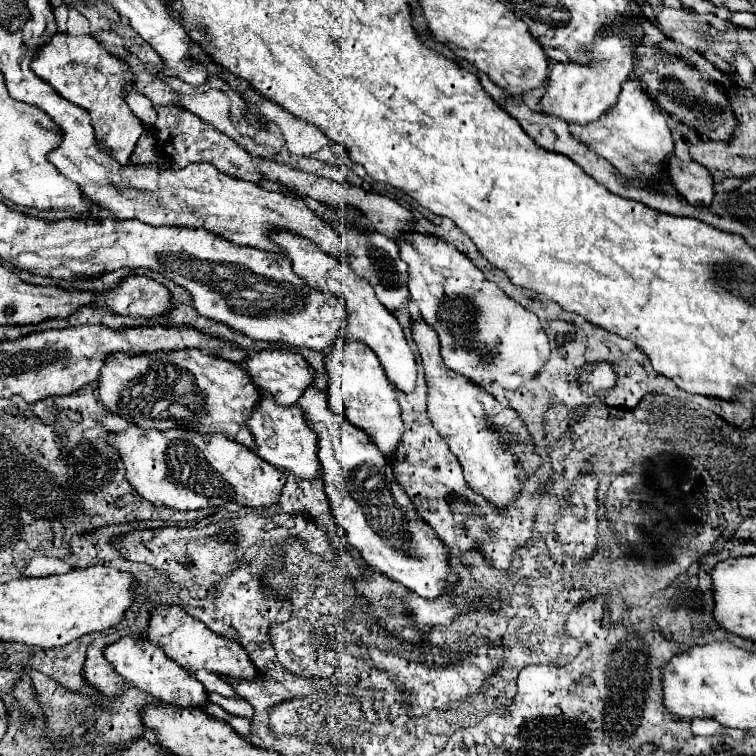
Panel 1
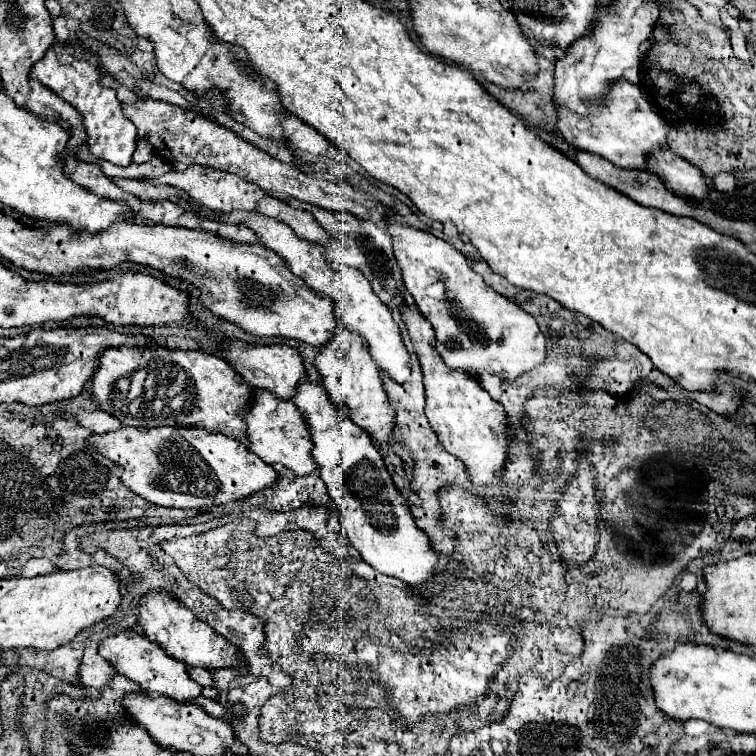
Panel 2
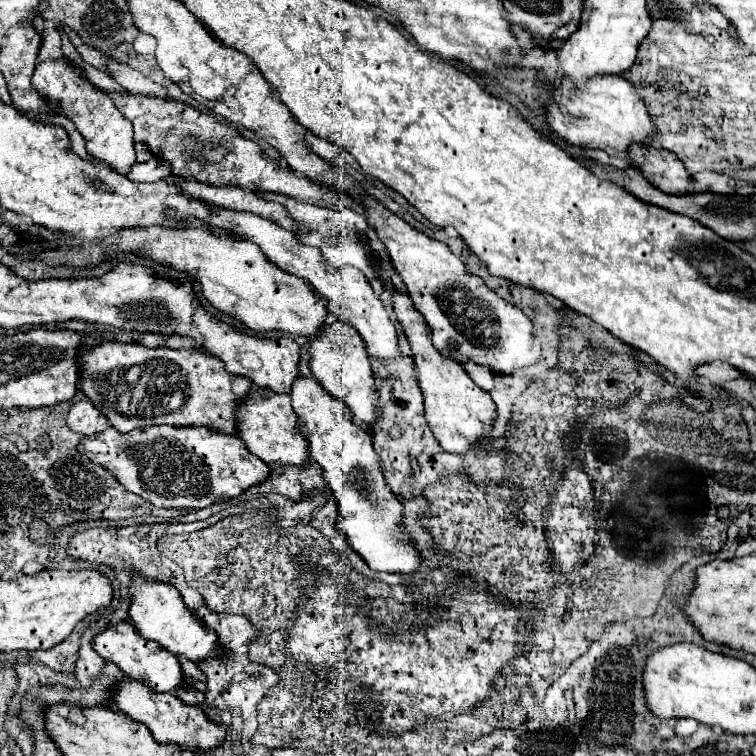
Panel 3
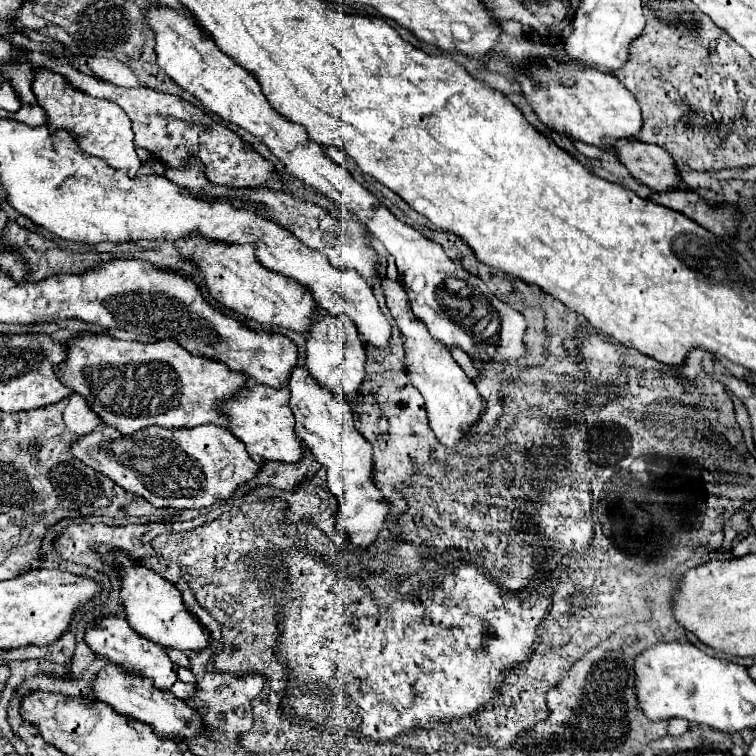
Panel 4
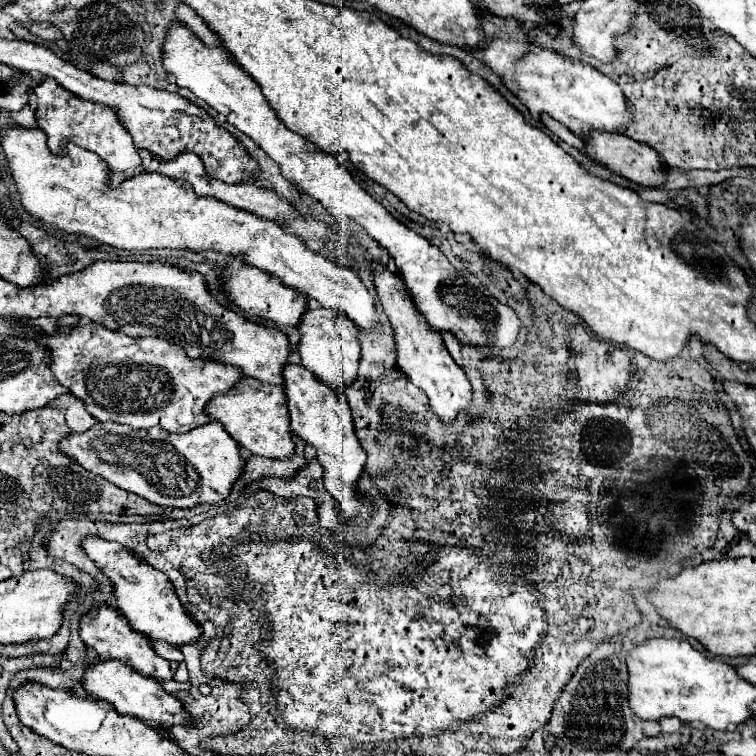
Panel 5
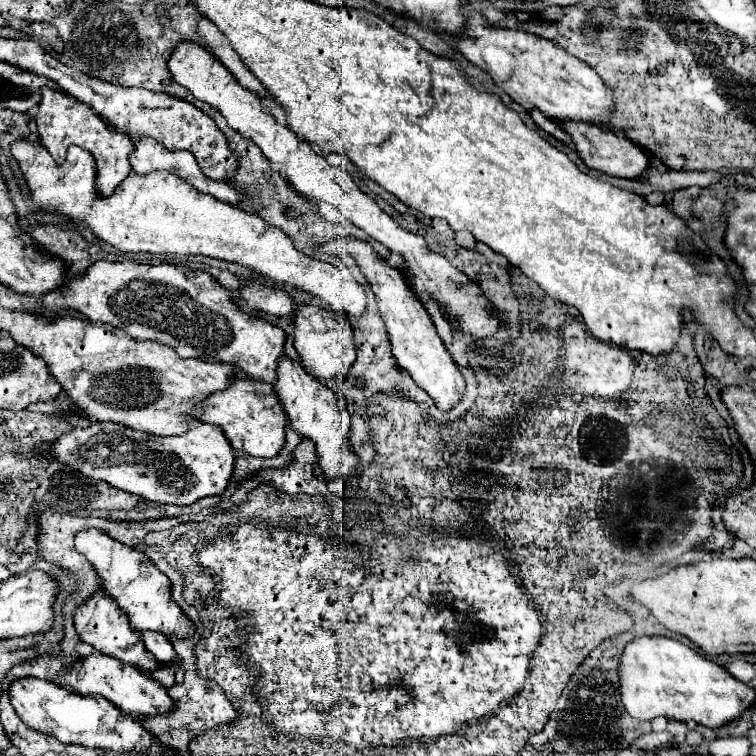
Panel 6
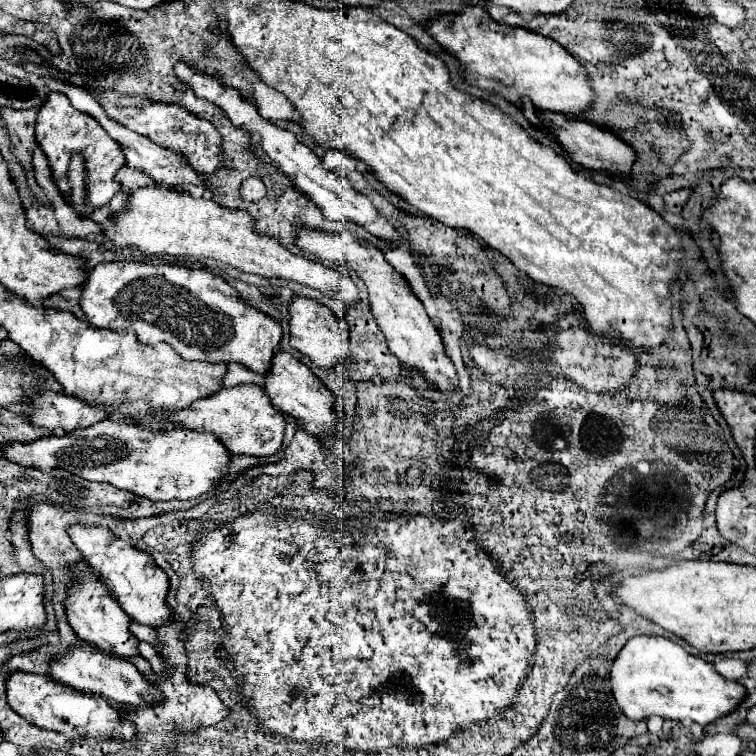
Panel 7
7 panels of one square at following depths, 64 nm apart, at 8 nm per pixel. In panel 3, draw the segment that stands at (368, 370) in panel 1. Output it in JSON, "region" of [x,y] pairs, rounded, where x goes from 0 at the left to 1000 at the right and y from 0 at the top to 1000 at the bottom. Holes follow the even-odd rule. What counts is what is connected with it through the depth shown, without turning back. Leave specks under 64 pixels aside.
{"region":[[[442,423],[439,429],[437,426],[429,426],[426,437],[421,444],[410,447],[410,489],[413,489],[413,497],[439,521],[450,529],[450,519],[463,519],[458,524],[458,534],[460,540],[466,542],[468,548],[468,556],[476,556],[481,558],[484,563],[492,561],[497,556],[497,513],[495,513],[495,503],[492,503],[492,489],[489,489],[489,474],[484,468],[484,460],[481,460],[481,450],[476,447],[476,442],[471,439],[471,434],[466,434],[463,429],[455,429],[455,423]]]}

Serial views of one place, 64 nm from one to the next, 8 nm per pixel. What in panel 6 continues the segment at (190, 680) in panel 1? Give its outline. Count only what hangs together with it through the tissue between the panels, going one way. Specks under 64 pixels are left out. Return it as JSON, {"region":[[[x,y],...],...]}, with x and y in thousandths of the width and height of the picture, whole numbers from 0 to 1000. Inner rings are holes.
{"region":[[[130,780],[108,802],[103,802],[98,807],[98,831],[101,831],[108,849],[116,849],[119,854],[124,854],[135,865],[151,868],[151,870],[156,870],[161,876],[169,876],[169,878],[175,878],[185,886],[206,886],[209,884],[209,876],[193,860],[185,836],[172,831],[169,815],[164,815],[164,810],[159,810],[156,799],[146,788],[140,788],[135,780]]]}

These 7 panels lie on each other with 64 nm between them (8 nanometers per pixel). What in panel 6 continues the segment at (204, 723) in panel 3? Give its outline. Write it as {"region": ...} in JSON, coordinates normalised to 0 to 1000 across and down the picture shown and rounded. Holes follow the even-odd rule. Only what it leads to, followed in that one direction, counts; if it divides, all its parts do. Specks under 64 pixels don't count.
{"region":[[[127,860],[116,868],[106,870],[98,881],[79,889],[79,894],[85,897],[85,905],[90,910],[95,910],[98,915],[138,921],[151,934],[156,934],[164,944],[175,944],[180,950],[217,944],[217,942],[225,942],[230,934],[225,921],[220,918],[220,910],[212,902],[188,892],[183,884],[175,884],[175,878],[164,878],[164,876],[138,868],[135,862],[127,862]]]}

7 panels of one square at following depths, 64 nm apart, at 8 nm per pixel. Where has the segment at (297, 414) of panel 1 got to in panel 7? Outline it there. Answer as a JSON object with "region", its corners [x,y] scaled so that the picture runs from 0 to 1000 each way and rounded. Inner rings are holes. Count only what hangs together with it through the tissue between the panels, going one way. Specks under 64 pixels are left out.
{"region":[[[317,508],[310,513],[294,513],[291,519],[254,532],[243,542],[220,545],[220,550],[243,566],[280,571],[299,590],[304,601],[325,603],[360,603],[370,595],[376,579],[376,553],[370,542],[357,534],[352,519],[339,508]]]}

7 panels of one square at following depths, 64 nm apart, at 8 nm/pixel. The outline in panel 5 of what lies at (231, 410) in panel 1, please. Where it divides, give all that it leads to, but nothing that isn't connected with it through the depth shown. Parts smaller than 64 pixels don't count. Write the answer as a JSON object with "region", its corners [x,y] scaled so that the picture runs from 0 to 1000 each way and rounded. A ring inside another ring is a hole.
{"region":[[[108,426],[103,431],[95,431],[90,439],[45,439],[45,450],[66,463],[66,489],[71,492],[74,503],[111,532],[119,550],[124,550],[130,558],[148,556],[167,561],[175,569],[196,569],[201,563],[212,563],[217,571],[251,571],[254,566],[278,558],[278,553],[270,550],[270,537],[275,534],[275,529],[291,519],[302,519],[320,500],[320,492],[315,487],[267,474],[254,476],[243,468],[243,463],[238,463],[238,458],[214,447],[172,447],[161,439],[138,434],[135,429],[124,426]]]}

